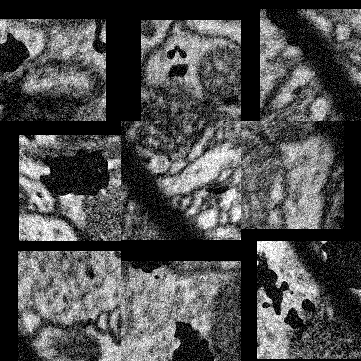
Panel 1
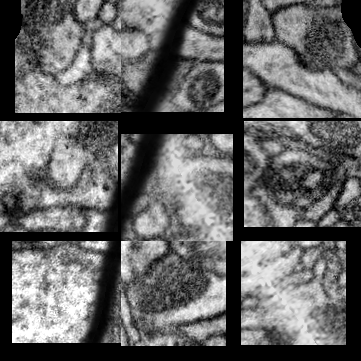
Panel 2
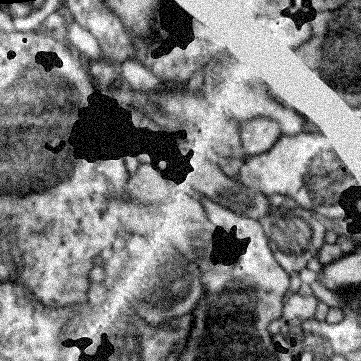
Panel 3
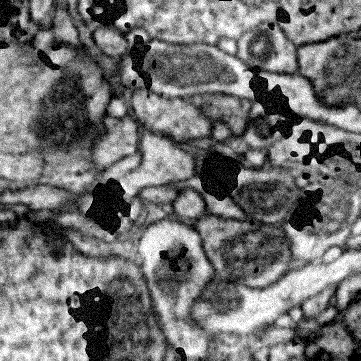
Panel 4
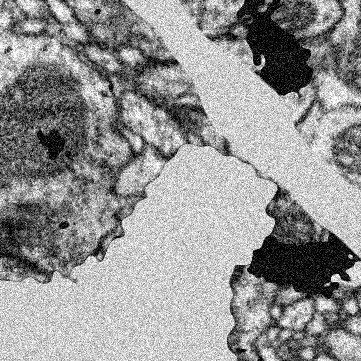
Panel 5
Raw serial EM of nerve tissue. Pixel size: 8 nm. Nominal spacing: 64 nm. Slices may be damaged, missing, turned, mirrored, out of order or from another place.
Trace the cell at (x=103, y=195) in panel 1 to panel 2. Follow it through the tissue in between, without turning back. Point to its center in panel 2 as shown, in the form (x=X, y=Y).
(x=321, y=37)

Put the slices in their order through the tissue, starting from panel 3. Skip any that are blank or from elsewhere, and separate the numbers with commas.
3, 5, 1, 4, 2

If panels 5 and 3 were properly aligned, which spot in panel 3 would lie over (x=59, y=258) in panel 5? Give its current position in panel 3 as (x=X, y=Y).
(x=43, y=281)

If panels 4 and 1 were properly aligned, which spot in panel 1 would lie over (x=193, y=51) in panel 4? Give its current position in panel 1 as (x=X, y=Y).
(x=75, y=330)

